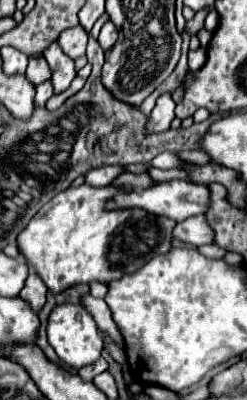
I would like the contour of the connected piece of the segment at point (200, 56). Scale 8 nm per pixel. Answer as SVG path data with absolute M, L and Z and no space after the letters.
M200 47L200 49L188 53L188 65L190 65L190 71L198 71L204 63L206 63L206 49L204 49L204 47Z

